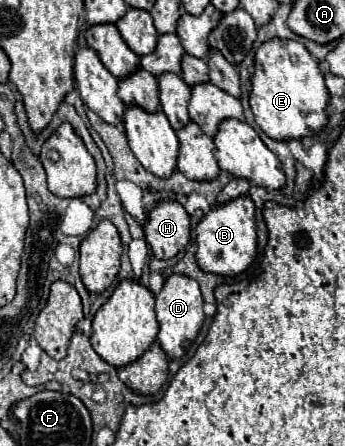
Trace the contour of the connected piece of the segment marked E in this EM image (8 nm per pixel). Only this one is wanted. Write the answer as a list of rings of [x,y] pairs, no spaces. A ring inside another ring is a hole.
[[[271,38],[259,46],[255,52],[255,74],[251,76],[251,96],[249,104],[255,116],[255,122],[261,126],[261,130],[275,138],[275,140],[291,140],[291,138],[303,138],[303,136],[315,136],[321,132],[321,128],[327,124],[327,102],[329,102],[329,90],[323,80],[323,72],[319,70],[317,58],[309,54],[309,50],[297,42],[297,40],[281,40]]]

